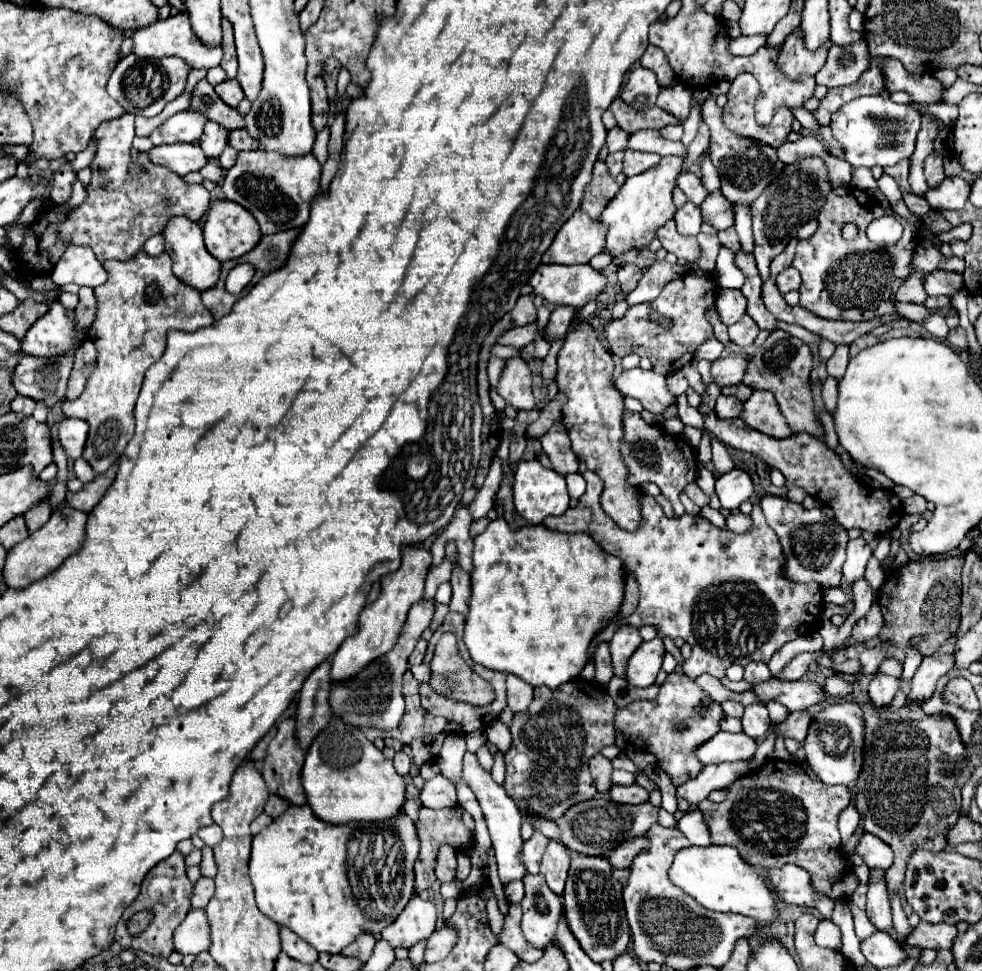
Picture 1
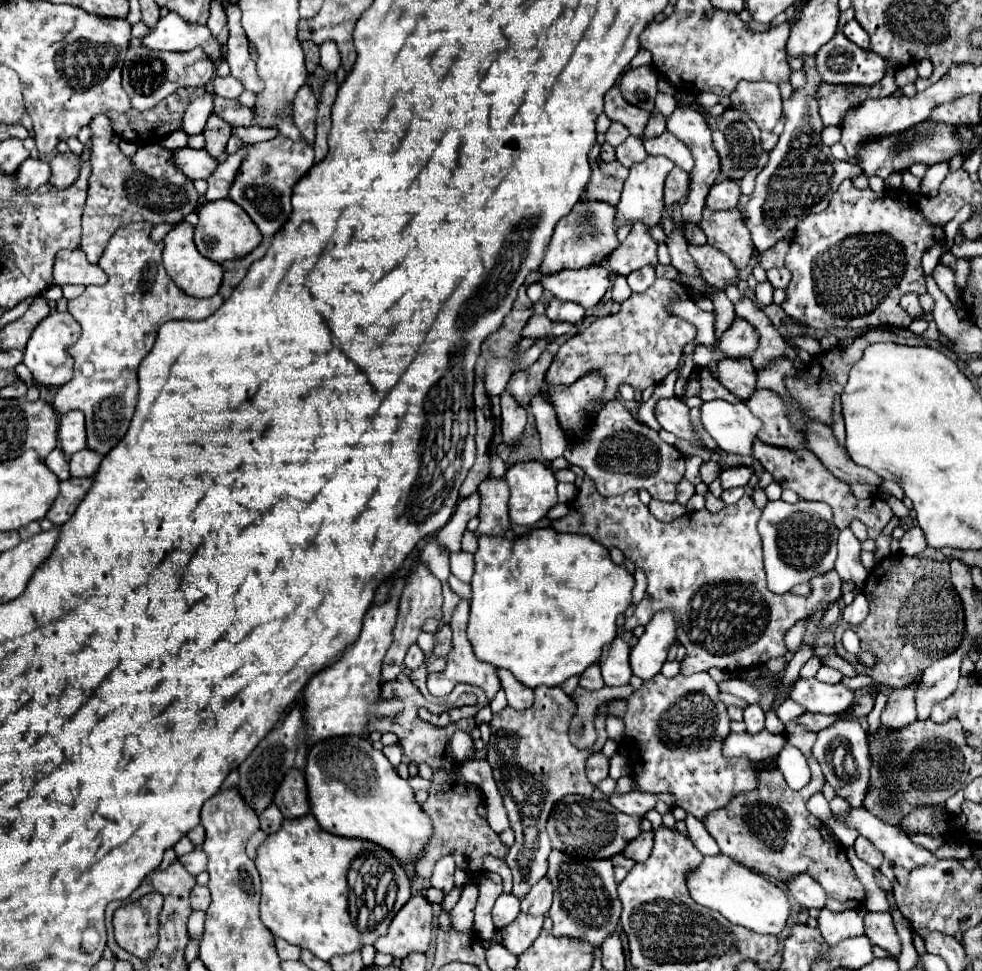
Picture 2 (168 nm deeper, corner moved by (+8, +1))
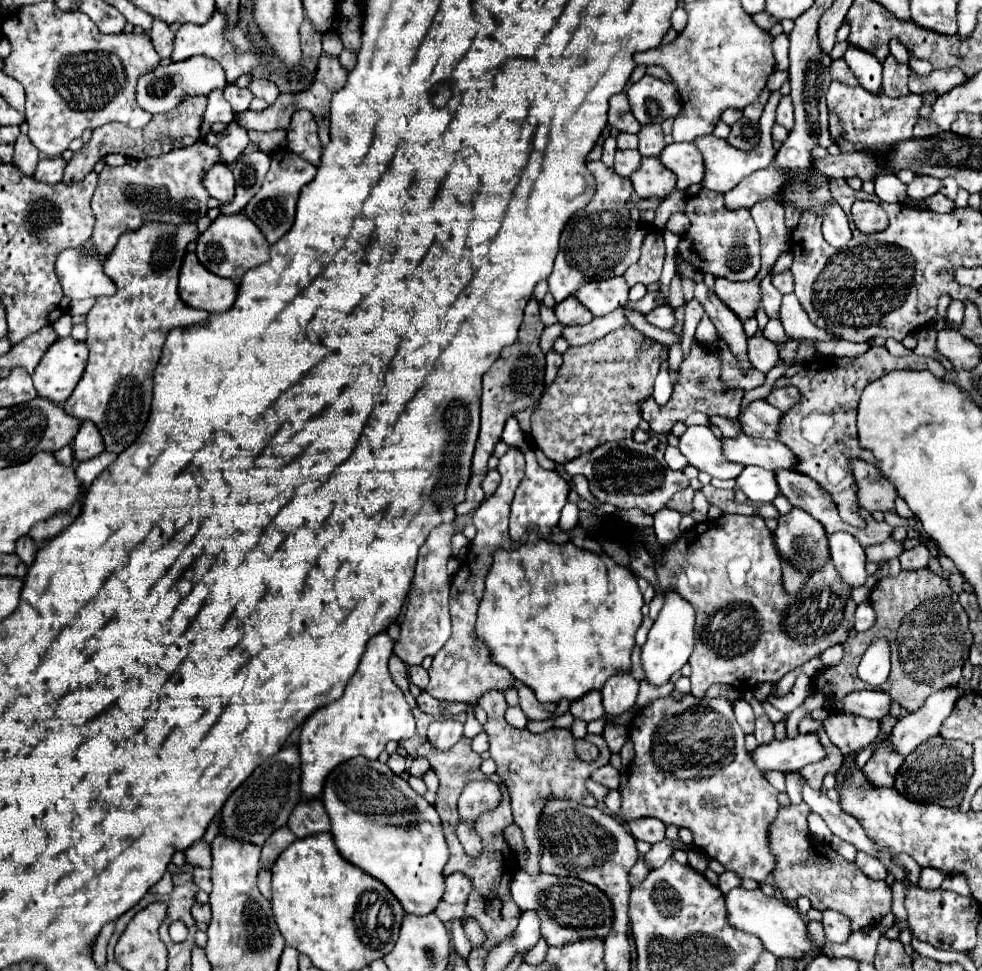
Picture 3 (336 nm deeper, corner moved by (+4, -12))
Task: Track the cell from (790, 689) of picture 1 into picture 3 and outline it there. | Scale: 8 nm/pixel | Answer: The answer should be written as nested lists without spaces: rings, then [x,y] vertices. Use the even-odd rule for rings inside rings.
[[[862,690],[862,692],[852,692],[848,694],[842,702],[838,712],[850,712],[856,716],[872,718],[872,720],[882,720],[890,712],[892,698],[880,690]]]

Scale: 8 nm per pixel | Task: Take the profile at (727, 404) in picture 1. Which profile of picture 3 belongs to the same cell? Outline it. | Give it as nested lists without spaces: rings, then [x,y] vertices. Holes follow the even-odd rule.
[[[744,432],[738,434],[738,438],[722,438],[724,444],[724,456],[738,464],[754,464],[766,470],[794,470],[796,456],[794,452],[784,446],[780,440],[758,440],[752,436],[746,436]]]

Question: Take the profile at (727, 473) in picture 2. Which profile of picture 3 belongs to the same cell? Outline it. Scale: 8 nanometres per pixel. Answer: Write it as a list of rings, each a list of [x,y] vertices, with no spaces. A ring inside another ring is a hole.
[[[746,466],[744,472],[736,478],[736,484],[754,504],[772,502],[780,492],[776,484],[776,474],[760,466]]]

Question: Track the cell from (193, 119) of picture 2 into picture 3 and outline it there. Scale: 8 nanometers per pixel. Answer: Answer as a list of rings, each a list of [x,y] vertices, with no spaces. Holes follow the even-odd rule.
[[[212,90],[208,94],[208,108],[206,108],[206,114],[204,114],[204,120],[214,124],[214,122],[224,122],[224,124],[230,124],[234,120],[234,112],[232,112],[232,106],[228,104],[228,100],[224,100],[224,94],[222,90]]]

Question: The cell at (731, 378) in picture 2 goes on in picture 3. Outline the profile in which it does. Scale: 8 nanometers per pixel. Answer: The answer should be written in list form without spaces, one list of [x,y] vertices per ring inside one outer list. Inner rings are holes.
[[[754,400],[740,414],[740,424],[742,424],[744,434],[748,434],[748,436],[776,440],[780,416],[782,416],[782,412],[774,406],[770,406],[766,400]]]

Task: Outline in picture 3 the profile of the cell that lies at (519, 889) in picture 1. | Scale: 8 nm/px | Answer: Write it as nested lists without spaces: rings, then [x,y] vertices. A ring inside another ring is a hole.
[[[519,870],[510,884],[510,893],[522,912],[536,910],[540,916],[540,934],[548,946],[564,946],[582,938],[606,938],[612,928],[612,904],[604,892],[578,878],[556,878],[550,874],[528,876]]]

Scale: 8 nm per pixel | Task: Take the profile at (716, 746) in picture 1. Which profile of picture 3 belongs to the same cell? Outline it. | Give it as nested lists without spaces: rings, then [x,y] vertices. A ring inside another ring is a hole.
[[[798,734],[796,738],[772,740],[752,752],[752,760],[760,770],[798,772],[810,762],[818,762],[826,756],[818,734]]]

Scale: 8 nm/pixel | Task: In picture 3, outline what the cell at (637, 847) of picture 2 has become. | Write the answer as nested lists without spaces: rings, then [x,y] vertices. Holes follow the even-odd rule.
[[[666,838],[666,840],[654,844],[654,846],[650,848],[650,852],[644,856],[644,860],[646,860],[646,864],[650,864],[652,868],[660,868],[666,860],[672,858],[672,854],[674,854],[676,850],[688,852],[690,848],[692,848],[690,844],[684,844],[684,842],[680,842],[680,840],[668,840],[668,838]]]

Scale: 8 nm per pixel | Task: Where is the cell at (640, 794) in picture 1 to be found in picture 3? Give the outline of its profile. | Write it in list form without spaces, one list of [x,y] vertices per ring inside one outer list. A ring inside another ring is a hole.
[[[656,818],[634,820],[628,824],[628,828],[636,840],[644,840],[648,844],[656,844],[656,842],[664,840],[664,832],[666,832],[666,826]]]

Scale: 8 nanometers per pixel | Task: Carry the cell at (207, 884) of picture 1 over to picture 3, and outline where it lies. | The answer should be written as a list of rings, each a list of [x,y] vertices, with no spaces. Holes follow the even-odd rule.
[[[194,904],[194,906],[192,906],[192,916],[194,916],[196,922],[206,922],[206,924],[208,924],[208,920],[210,920],[210,916],[212,916],[210,904]]]

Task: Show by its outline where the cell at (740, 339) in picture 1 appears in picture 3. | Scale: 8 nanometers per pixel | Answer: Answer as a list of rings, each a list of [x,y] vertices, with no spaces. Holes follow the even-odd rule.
[[[762,336],[748,340],[748,356],[750,356],[752,366],[756,370],[764,372],[764,374],[770,372],[778,364],[778,360],[780,360],[778,346],[774,342],[762,338]]]

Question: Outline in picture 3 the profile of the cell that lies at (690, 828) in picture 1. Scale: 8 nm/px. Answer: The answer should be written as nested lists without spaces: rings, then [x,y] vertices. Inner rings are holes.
[[[724,872],[722,876],[720,876],[720,880],[718,880],[718,888],[724,892],[724,894],[728,894],[732,888],[736,888],[736,886],[740,886],[740,878],[734,874],[734,872]]]

